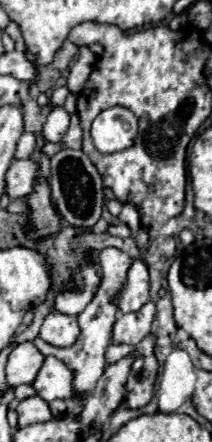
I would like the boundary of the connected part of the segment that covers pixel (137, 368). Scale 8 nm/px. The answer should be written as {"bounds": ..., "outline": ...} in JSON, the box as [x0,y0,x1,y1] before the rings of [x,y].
{"bounds":[126,355,158,409],"outline":[[[154,355],[138,357],[132,363],[132,369],[126,381],[126,405],[130,409],[144,407],[152,401],[156,375],[158,375],[158,361]]]}

